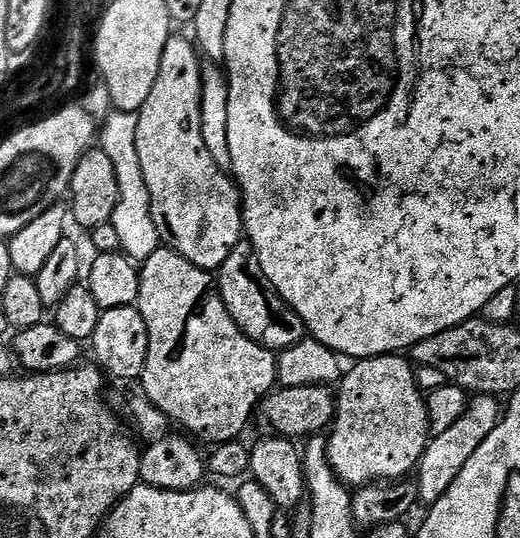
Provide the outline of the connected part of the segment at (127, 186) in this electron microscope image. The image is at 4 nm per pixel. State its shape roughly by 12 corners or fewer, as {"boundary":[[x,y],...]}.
{"boundary":[[110,112],[99,145],[118,181],[95,251],[142,263],[160,250],[137,155],[138,112]]}

